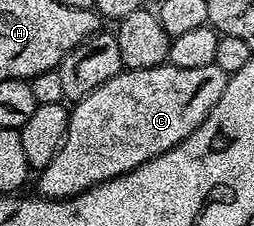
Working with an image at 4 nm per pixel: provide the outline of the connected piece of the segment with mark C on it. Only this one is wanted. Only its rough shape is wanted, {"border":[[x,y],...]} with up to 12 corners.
{"border":[[217,64],[130,68],[71,105],[39,195],[66,200],[178,146]]}

